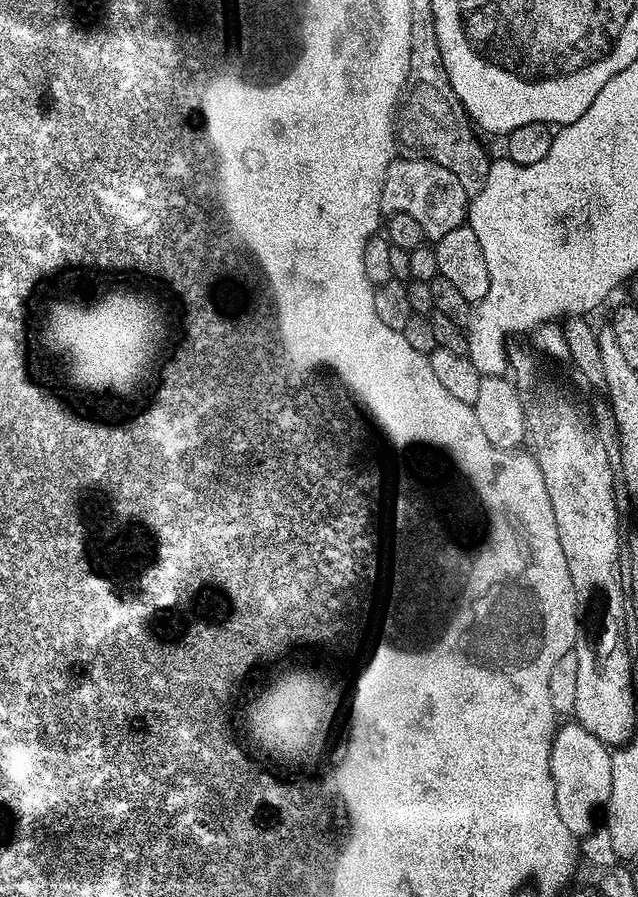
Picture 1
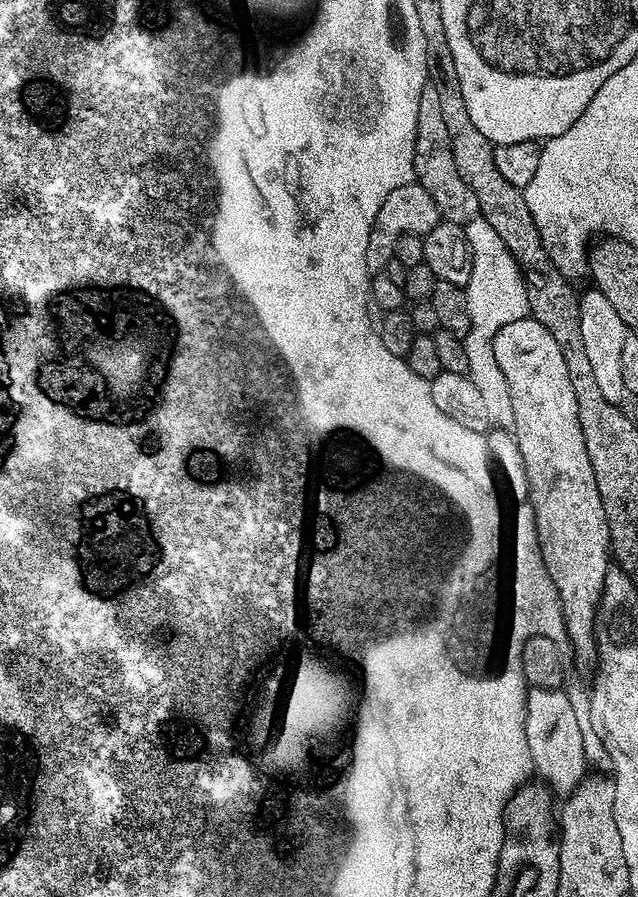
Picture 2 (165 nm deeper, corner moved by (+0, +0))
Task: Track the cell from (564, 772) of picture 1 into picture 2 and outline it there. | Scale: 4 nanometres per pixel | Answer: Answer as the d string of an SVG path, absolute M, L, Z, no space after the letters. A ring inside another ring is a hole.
M529 687L523 711L524 746L532 759L534 772L553 793L572 793L584 780L589 768L588 756L584 753L584 732L575 717L570 698L560 688Z

